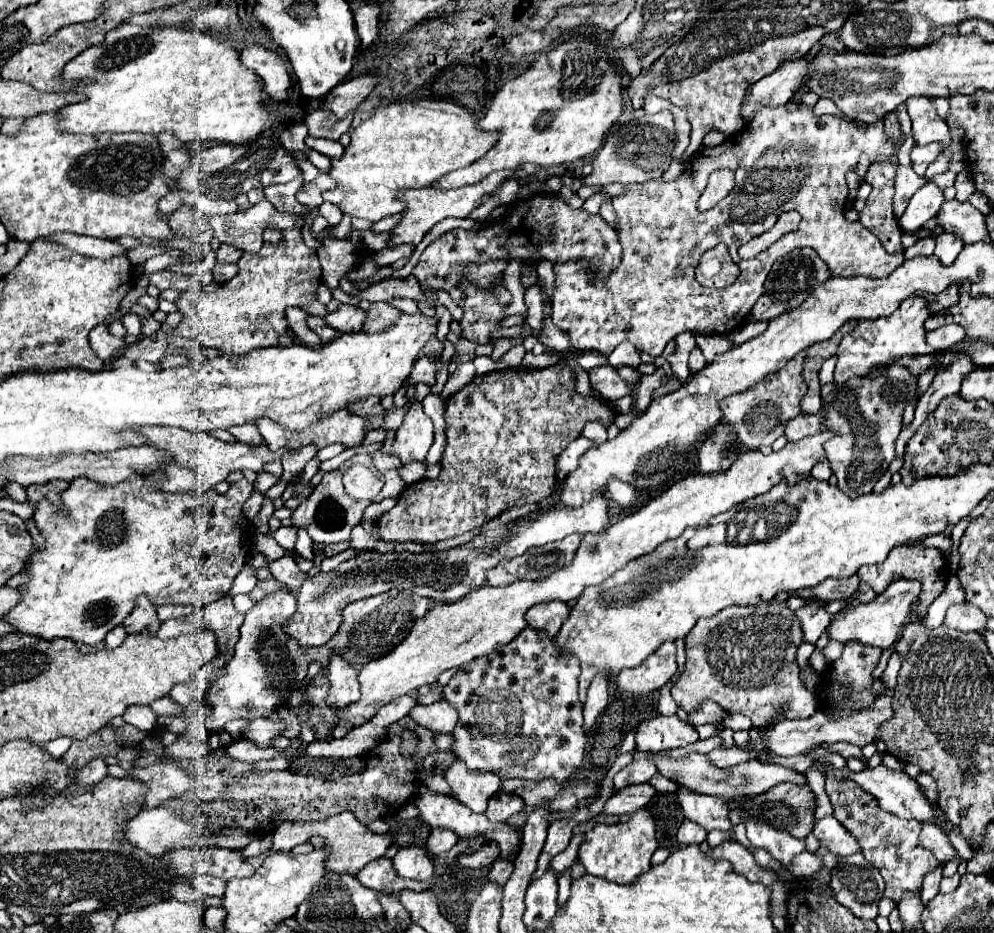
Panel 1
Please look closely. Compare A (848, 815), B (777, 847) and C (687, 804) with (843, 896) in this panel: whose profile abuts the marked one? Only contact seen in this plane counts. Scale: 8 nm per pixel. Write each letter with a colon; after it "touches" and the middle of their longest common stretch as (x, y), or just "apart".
A: touches (876, 869)
B: apart
C: apart

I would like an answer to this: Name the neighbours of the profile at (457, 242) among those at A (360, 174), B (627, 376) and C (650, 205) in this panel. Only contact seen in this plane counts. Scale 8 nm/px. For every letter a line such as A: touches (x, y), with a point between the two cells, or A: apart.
A: apart
B: apart
C: touches (585, 264)

